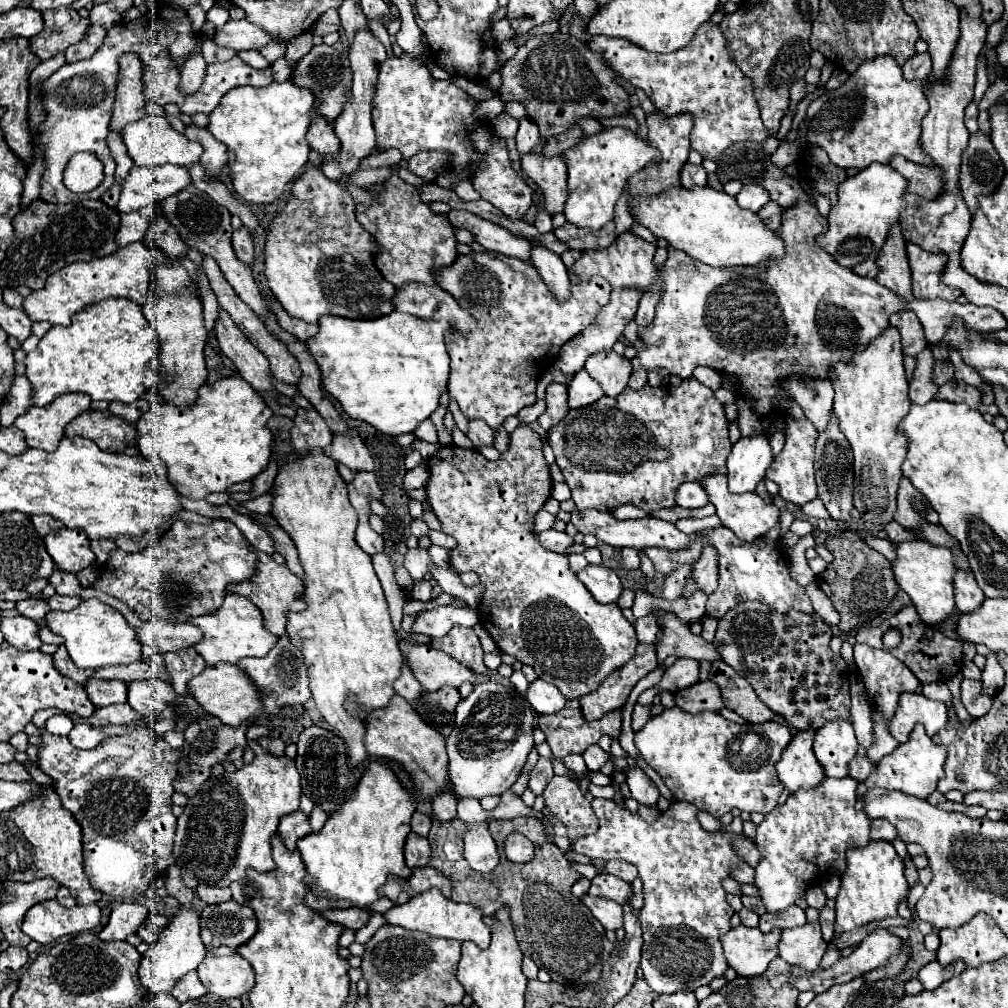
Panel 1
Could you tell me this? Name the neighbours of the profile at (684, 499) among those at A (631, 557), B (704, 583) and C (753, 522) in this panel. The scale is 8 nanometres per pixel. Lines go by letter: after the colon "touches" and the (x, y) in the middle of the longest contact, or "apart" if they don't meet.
A: apart
B: apart
C: touches (705, 490)

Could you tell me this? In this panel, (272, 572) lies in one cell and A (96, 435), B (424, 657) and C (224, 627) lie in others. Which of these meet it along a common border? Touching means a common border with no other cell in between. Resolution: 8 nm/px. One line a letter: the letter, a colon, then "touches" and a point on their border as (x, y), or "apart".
A: apart
B: apart
C: touches (259, 611)

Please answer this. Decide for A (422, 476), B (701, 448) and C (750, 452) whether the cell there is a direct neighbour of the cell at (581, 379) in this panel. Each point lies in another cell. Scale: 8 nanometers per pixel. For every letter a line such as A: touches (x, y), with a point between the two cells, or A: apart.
A: apart
B: touches (587, 405)
C: apart

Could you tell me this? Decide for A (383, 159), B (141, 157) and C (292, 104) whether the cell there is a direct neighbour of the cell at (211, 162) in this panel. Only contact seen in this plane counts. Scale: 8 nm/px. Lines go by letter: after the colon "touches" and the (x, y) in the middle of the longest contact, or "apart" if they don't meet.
A: apart
B: touches (198, 142)
C: touches (222, 142)

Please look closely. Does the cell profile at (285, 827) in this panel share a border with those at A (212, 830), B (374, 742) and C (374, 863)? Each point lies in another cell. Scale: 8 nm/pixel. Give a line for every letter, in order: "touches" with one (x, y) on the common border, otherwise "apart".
A: touches (281, 818)
B: apart
C: touches (299, 839)

